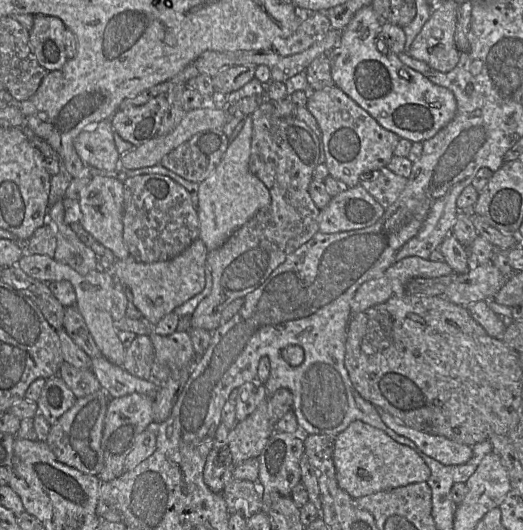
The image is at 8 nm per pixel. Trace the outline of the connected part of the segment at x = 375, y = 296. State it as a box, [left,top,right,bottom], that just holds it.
[351,256,452,315]

